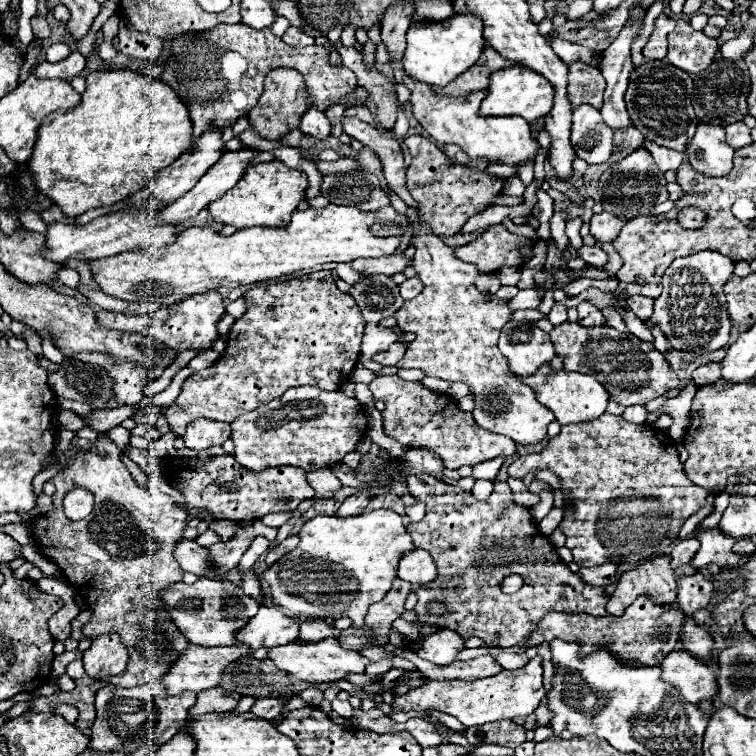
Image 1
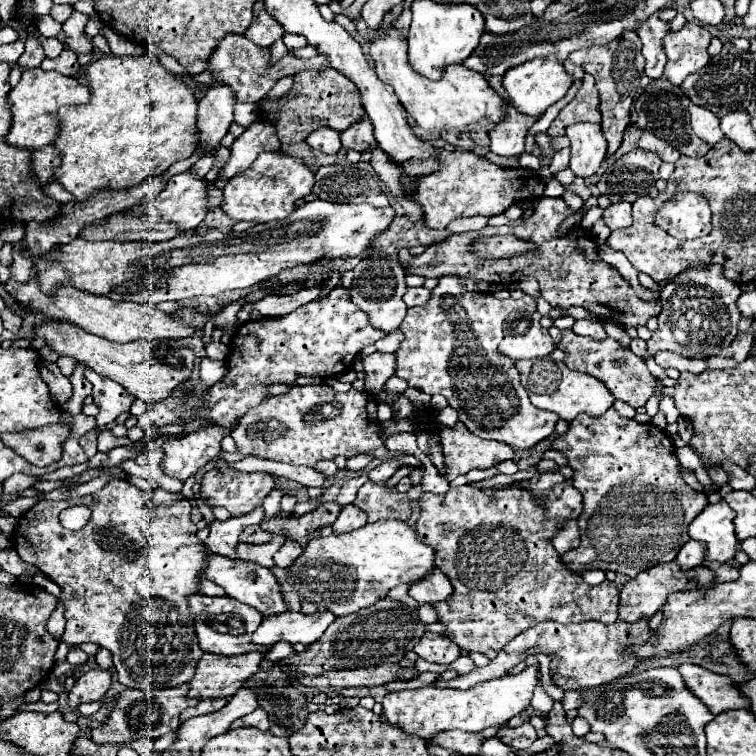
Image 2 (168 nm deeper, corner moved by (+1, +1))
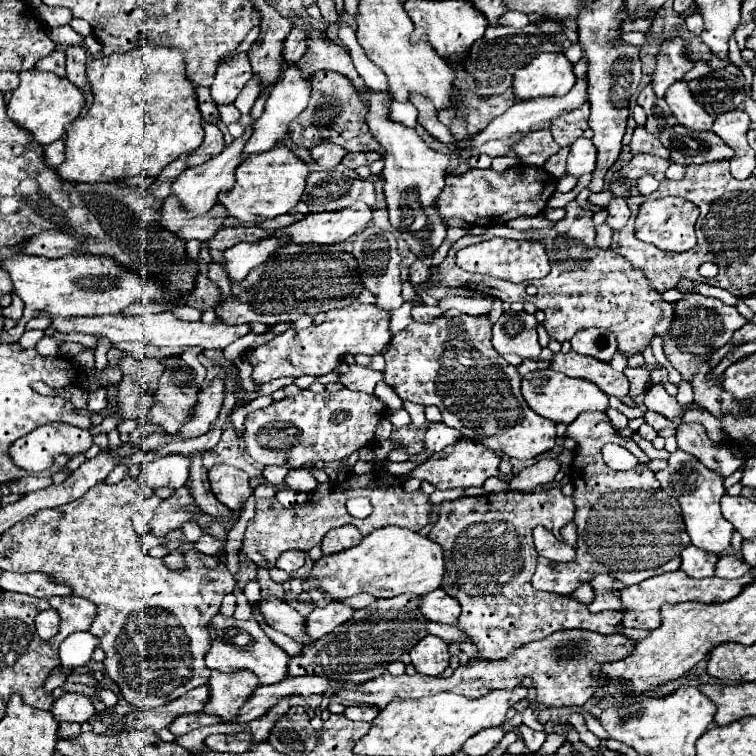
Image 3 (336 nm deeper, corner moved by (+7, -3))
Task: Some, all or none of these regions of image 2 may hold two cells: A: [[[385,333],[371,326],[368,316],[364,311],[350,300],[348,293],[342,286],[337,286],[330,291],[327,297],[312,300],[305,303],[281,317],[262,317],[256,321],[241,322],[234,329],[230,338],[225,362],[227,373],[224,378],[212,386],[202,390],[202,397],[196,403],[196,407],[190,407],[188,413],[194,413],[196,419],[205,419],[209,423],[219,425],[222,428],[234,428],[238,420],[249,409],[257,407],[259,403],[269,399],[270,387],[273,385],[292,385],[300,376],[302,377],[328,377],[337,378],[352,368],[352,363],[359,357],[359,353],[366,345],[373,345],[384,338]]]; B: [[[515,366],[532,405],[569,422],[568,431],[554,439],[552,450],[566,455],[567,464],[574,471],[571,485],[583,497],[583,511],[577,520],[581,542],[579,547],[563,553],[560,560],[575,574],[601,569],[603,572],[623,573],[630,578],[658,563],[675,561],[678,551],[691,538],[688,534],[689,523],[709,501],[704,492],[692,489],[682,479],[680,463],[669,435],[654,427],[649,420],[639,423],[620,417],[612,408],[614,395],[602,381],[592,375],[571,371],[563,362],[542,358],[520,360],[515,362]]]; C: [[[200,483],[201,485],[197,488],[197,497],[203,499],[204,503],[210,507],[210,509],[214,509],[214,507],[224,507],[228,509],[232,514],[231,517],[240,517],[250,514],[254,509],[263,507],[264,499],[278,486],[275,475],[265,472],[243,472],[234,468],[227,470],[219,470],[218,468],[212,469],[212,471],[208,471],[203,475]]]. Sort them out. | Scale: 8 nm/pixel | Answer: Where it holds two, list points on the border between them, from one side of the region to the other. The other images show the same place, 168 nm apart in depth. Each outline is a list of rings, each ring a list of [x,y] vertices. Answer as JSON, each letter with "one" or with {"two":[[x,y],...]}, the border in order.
{"A":"one","B":{"two":[[611,407],[597,416],[581,413],[569,422]]},"C":"one"}

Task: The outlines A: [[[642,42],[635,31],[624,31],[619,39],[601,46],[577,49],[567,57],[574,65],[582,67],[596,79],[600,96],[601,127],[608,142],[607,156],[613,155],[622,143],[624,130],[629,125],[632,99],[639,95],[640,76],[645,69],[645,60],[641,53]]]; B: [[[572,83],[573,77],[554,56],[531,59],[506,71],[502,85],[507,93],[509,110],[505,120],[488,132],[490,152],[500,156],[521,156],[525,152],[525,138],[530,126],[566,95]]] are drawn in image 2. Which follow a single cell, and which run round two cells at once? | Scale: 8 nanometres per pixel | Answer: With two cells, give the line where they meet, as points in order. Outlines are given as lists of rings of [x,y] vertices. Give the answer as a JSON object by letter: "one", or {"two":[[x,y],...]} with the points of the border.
{"A":"one","B":{"two":[[509,106],[519,113],[536,118]]}}

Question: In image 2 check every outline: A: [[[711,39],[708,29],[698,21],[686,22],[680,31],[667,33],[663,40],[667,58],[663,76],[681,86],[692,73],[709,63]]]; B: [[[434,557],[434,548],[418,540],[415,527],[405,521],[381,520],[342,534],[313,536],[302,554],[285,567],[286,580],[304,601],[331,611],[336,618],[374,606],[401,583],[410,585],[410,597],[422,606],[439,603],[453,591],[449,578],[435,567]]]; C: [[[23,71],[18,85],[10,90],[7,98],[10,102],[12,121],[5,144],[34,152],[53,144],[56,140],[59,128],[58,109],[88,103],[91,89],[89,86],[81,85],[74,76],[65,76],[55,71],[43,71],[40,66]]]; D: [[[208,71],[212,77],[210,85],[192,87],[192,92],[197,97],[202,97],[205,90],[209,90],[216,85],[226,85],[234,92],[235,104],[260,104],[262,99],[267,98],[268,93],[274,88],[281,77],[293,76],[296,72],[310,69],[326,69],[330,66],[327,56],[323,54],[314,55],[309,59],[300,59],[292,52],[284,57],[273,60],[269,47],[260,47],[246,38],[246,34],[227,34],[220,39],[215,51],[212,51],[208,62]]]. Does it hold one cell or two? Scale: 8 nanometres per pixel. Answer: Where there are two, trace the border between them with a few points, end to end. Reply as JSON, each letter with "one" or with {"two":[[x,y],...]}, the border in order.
{"A":"one","B":{"two":[[435,567],[422,578],[418,578],[409,584]]},"C":"one","D":"one"}

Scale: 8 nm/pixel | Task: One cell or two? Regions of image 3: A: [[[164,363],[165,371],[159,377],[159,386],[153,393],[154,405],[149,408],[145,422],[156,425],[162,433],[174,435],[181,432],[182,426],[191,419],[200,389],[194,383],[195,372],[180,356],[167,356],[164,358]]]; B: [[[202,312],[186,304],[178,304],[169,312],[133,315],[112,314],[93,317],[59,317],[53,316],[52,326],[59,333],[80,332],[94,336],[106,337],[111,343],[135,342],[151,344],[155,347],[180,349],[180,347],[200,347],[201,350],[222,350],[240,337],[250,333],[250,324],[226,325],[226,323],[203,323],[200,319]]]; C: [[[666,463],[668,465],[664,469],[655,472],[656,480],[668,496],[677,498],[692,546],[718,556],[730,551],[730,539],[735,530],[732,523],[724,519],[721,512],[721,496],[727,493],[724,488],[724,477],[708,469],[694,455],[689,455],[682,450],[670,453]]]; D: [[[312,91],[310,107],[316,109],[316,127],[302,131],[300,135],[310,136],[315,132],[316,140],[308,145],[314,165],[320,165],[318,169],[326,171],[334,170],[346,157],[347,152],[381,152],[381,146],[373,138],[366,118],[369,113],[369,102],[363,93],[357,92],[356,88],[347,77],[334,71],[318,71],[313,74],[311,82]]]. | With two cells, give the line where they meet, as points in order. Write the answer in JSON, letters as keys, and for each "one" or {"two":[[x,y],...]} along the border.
{"A":"one","B":{"two":[[171,311],[175,316],[183,320],[200,321]]},"C":"one","D":{"two":[[309,148],[314,144],[329,140],[336,145],[342,146],[347,151]]}}

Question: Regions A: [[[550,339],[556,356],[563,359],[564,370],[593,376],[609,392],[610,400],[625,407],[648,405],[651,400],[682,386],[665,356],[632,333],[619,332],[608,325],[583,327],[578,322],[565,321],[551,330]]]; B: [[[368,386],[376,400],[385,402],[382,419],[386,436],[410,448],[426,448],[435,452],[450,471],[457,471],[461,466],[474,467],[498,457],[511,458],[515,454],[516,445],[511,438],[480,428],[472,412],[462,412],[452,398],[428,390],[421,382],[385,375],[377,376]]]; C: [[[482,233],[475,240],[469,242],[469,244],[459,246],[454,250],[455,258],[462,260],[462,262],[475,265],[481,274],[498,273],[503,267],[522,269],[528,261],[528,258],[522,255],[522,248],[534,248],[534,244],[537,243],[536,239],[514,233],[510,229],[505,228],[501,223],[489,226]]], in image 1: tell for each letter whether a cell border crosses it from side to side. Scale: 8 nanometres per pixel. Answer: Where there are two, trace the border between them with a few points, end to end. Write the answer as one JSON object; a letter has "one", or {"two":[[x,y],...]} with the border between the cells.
{"A":"one","B":"one","C":"one"}

